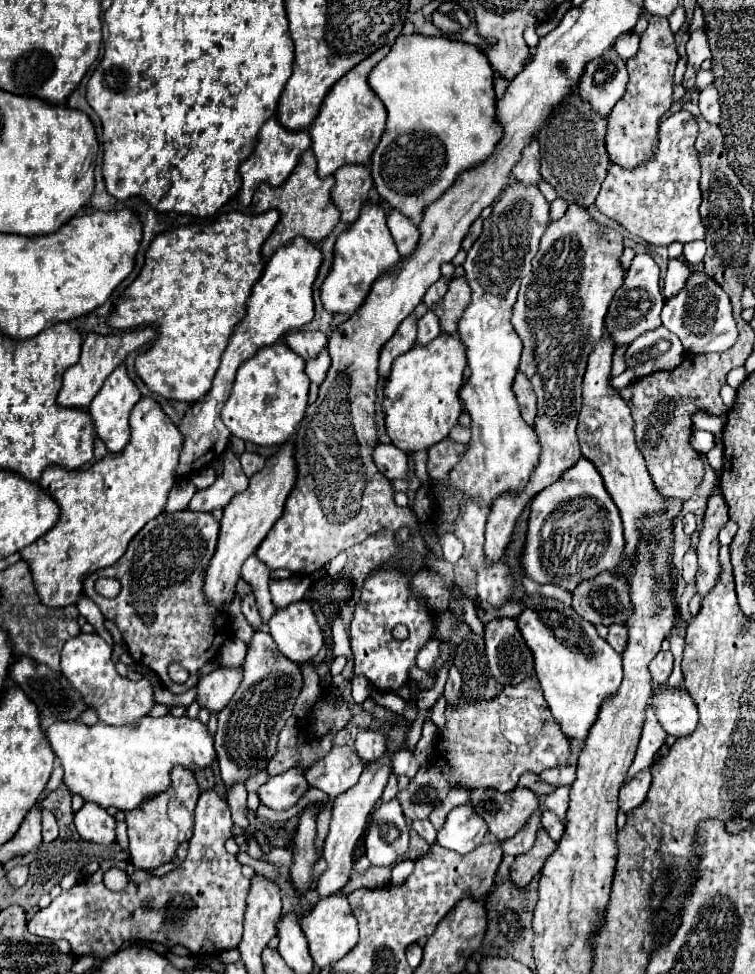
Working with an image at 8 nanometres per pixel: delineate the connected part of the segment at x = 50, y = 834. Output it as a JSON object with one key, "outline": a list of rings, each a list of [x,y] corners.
{"outline":[[[42,810],[42,840],[44,840],[44,842],[50,842],[50,840],[54,840],[56,836],[58,836],[56,818],[54,818],[50,812]]]}

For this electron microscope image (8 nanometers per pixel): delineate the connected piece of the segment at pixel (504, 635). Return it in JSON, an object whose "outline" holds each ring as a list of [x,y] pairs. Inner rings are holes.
{"outline":[[[496,618],[486,624],[486,662],[502,686],[520,684],[534,676],[532,650],[524,642],[514,618]]]}

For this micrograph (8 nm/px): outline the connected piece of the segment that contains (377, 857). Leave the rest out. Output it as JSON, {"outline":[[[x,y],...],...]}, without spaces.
{"outline":[[[398,798],[382,802],[366,834],[366,856],[372,866],[392,866],[408,852],[408,824]]]}

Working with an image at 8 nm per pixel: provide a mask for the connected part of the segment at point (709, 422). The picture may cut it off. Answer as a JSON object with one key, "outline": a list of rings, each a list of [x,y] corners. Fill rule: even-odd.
{"outline":[[[708,412],[694,414],[692,422],[694,422],[694,430],[710,430],[712,434],[716,434],[718,430],[722,430],[722,420],[718,416],[708,414]]]}

